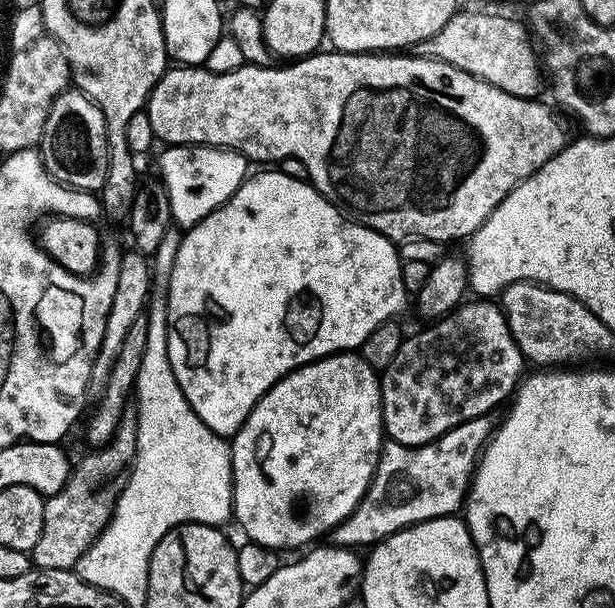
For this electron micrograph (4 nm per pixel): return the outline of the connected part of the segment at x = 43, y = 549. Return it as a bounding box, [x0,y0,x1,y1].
[31,412,137,570]

